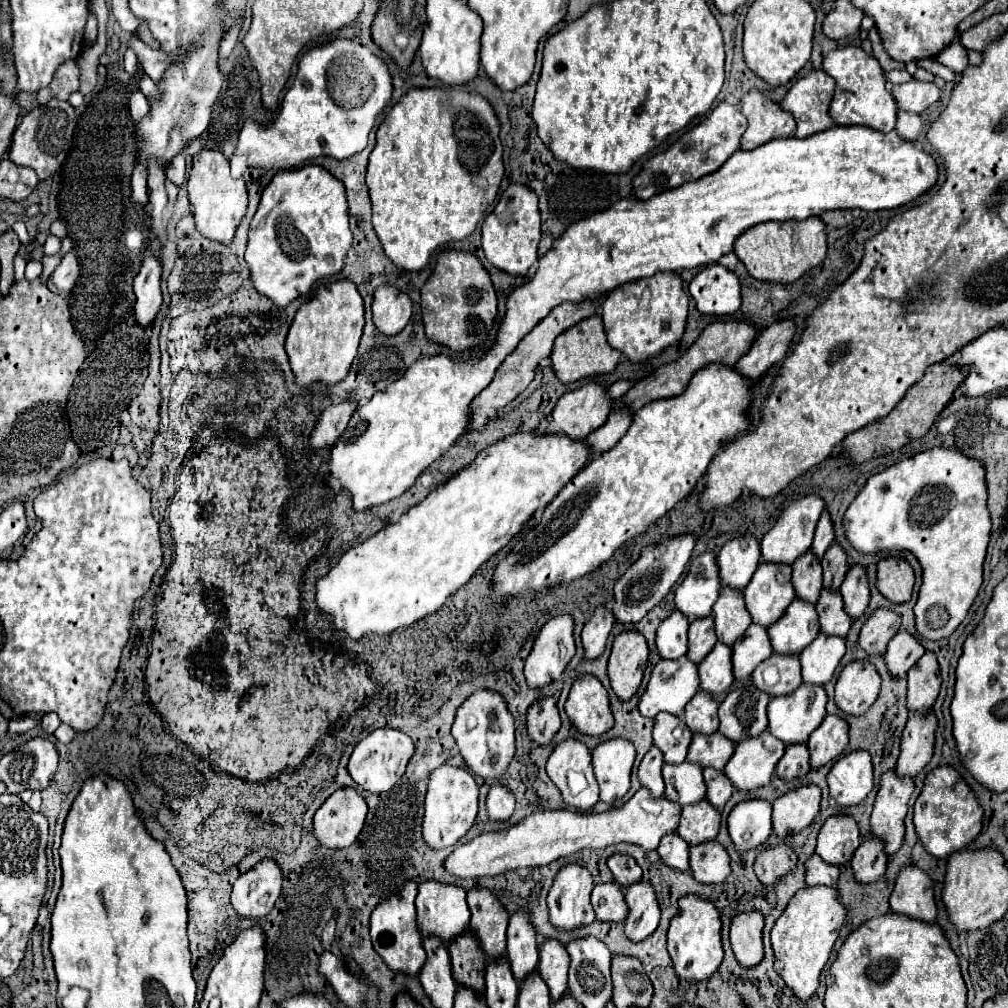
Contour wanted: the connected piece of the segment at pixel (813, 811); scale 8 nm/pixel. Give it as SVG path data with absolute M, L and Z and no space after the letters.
M815 784L799 786L773 802L773 832L779 838L801 832L819 812L821 790Z

